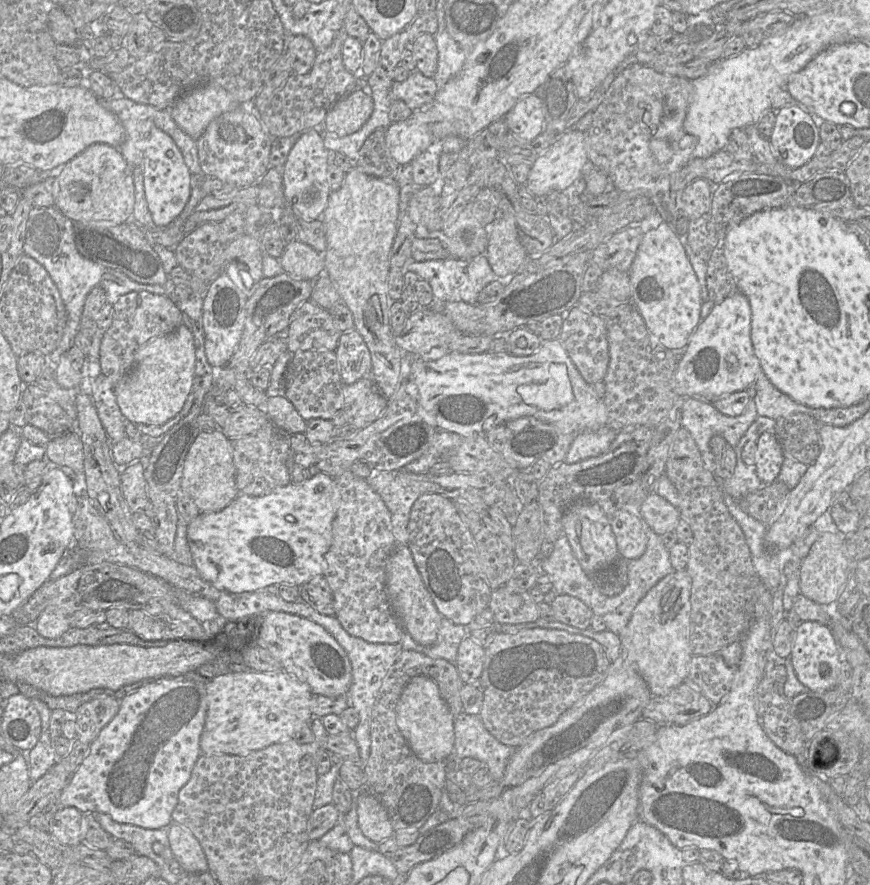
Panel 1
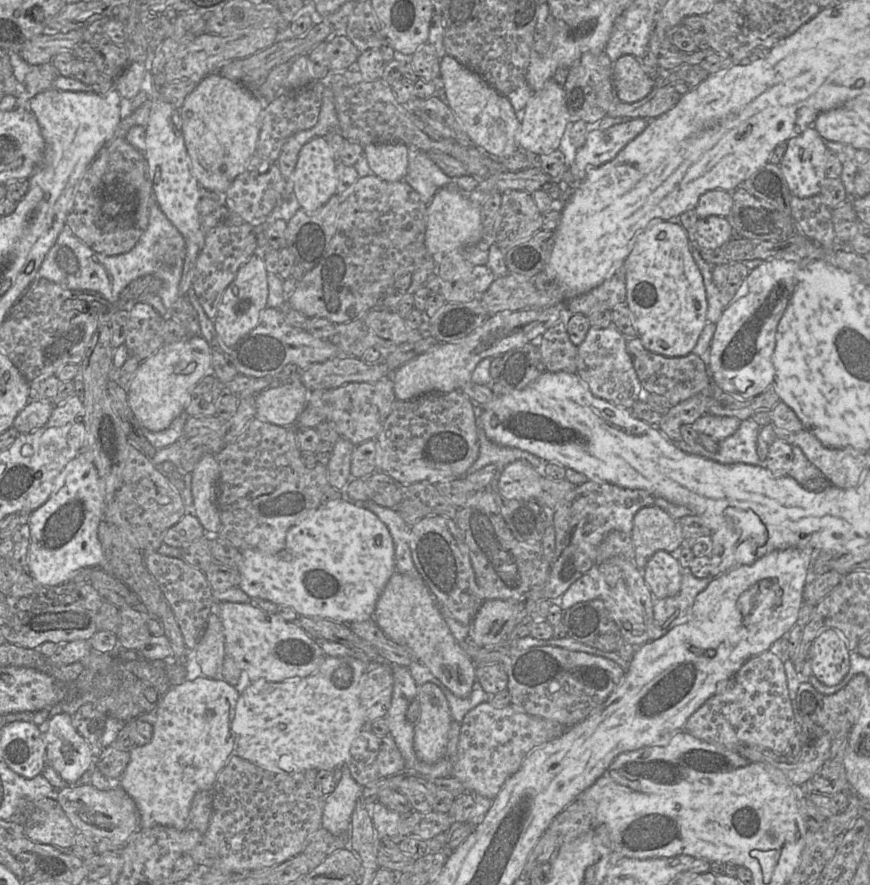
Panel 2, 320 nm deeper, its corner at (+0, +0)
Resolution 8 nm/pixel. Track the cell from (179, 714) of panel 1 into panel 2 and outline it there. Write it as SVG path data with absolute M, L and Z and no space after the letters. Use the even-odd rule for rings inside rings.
M200 676L194 679L186 679L181 684L171 686L158 701L154 712L155 721L153 725L153 734L151 741L144 746L135 746L129 751L129 762L117 784L133 799L139 811L140 828L152 828L155 826L167 826L184 831L190 827L190 810L195 795L200 791L212 791L218 773L226 765L234 751L234 733L231 729L231 723L235 716L235 707L240 693L234 686L229 685L222 678L207 678Z

